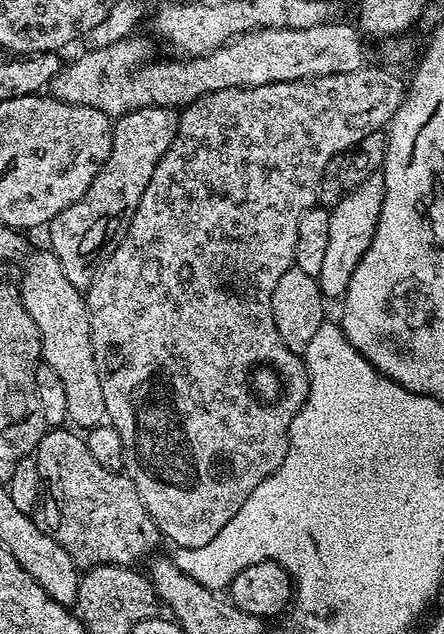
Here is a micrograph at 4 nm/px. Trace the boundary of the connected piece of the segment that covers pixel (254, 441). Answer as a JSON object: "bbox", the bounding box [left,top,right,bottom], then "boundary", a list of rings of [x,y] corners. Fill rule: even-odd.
{"bbox":[86,65,404,548],"boundary":[[[365,65],[353,73],[266,83],[256,87],[230,87],[188,103],[179,111],[177,133],[165,157],[161,157],[161,161],[157,161],[157,169],[153,169],[149,189],[145,189],[145,197],[141,197],[141,205],[137,205],[137,213],[133,213],[131,218],[131,228],[116,245],[115,252],[103,260],[95,280],[86,288],[91,344],[97,377],[101,377],[101,393],[105,393],[106,422],[121,436],[123,471],[137,489],[149,517],[153,517],[159,527],[160,536],[166,542],[168,539],[176,543],[176,548],[209,545],[209,541],[229,525],[237,509],[251,498],[253,489],[257,489],[257,485],[261,485],[261,481],[269,478],[281,461],[285,461],[287,434],[293,417],[297,417],[307,399],[311,382],[307,380],[306,363],[287,348],[285,341],[281,341],[281,333],[277,333],[277,325],[273,325],[273,289],[277,289],[281,273],[288,271],[295,262],[297,221],[301,221],[303,211],[320,202],[319,186],[323,183],[327,166],[330,168],[336,157],[359,146],[359,142],[374,131],[384,130],[397,113],[404,94],[404,80],[402,83],[391,71]],[[267,367],[276,367],[279,375],[274,375]]]}

